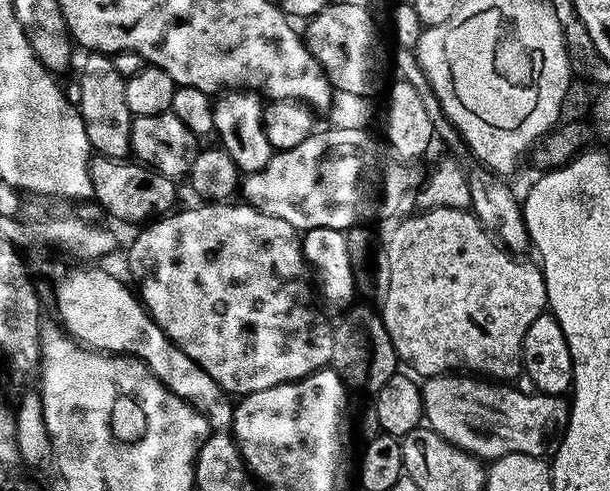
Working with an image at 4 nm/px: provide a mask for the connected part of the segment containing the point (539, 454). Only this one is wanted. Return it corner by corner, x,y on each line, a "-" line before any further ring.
458,373
437,374
426,379
421,386
423,392
423,416
426,425
436,430
449,444
469,452
480,460
503,460
507,454
524,454
527,458
550,459
559,448
559,441
567,431
571,415
566,397
557,394
528,392
522,394
514,385
500,384
495,380
484,380
479,376
460,376

